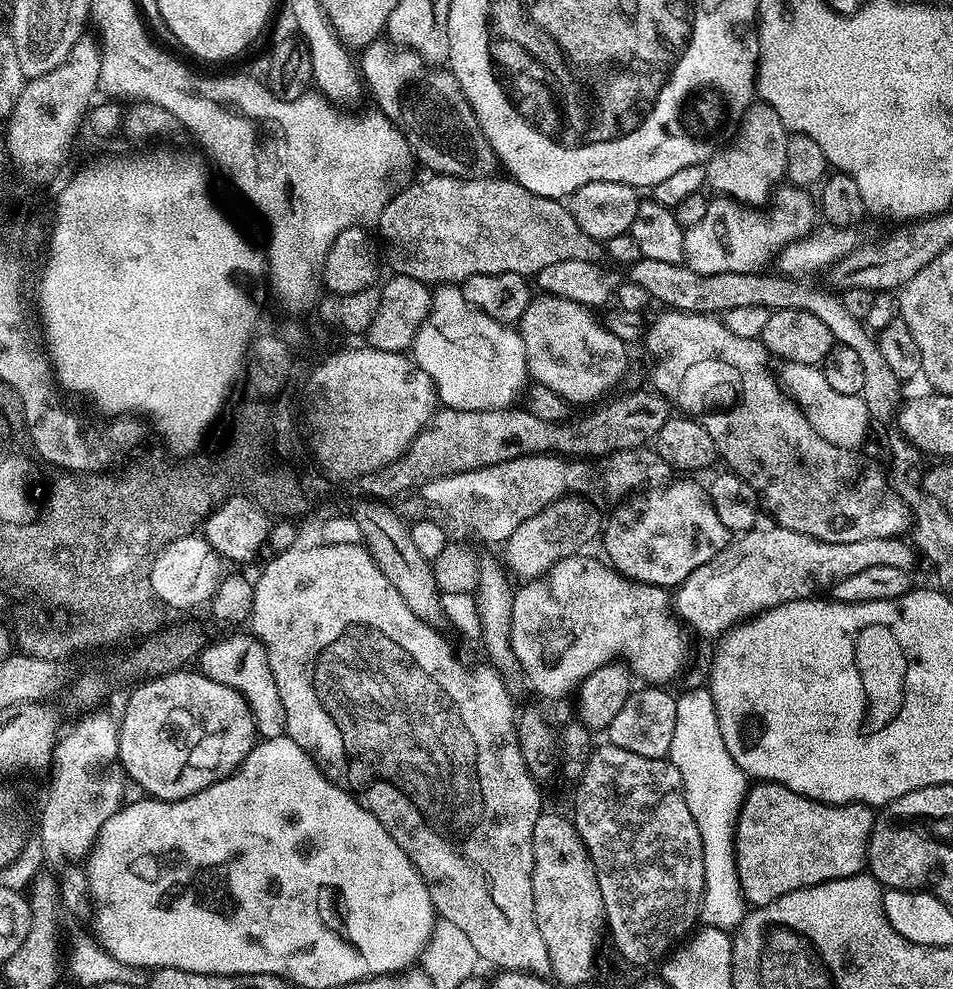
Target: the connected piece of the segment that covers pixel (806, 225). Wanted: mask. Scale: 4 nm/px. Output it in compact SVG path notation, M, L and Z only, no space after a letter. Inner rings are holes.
M804 186L787 187L777 187L765 208L749 206L721 194L709 199L702 222L683 229L684 263L698 274L755 272L763 269L763 264L771 260L773 263L788 244L804 239L818 224L818 204L813 193L811 196Z

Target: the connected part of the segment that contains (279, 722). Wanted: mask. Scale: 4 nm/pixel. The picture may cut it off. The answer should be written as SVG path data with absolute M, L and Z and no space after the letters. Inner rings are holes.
M251 634L228 636L225 640L216 640L212 645L201 647L198 653L198 670L222 686L230 686L246 698L256 723L256 731L265 740L285 735L286 710L282 710L282 698L278 698L278 686L270 670L270 662L262 642Z

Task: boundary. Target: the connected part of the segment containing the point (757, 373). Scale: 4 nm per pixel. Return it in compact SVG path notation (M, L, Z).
M664 310L661 313L661 316L657 318L653 326L651 323L646 332L646 345L648 344L650 349L660 354L660 361L657 362L656 369L652 372L651 387L660 395L665 396L669 402L674 402L675 407L677 404L680 407L677 409L683 415L689 418L704 419L703 426L714 438L717 453L722 457L723 463L725 465L736 464L736 475L751 486L752 491L756 493L759 503L762 505L763 511L765 508L773 516L771 519L775 523L782 525L786 530L798 530L798 534L806 534L810 538L818 538L822 542L862 542L862 538L903 537L913 527L912 511L900 495L893 490L885 469L883 467L880 469L874 461L859 456L861 454L859 451L850 448L839 448L834 442L827 441L810 424L799 404L782 387L777 373L772 373L768 369L770 353L759 340L738 338L738 334L730 334L730 330L726 330L723 319L717 318L715 315L703 316L697 312L677 312L675 310Z

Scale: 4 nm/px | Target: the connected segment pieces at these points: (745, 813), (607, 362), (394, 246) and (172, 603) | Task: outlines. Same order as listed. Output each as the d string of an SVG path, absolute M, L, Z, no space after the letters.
M756 782L747 789L736 826L738 882L745 901L763 906L799 888L861 875L868 862L868 839L874 812L867 804L823 804L781 784Z
M536 294L518 322L529 377L537 384L550 386L554 394L572 406L595 405L603 401L628 368L629 349L598 316L596 320L596 316L593 309L576 301L551 294Z
M424 174L421 180L406 185L404 189L401 187L384 207L378 221L378 236L383 251L388 251L387 267L389 264L397 276L409 276L426 285L439 286L459 285L478 274L518 274L532 278L553 262L601 259L601 241L590 238L590 234L578 226L567 203L534 194L517 180L496 175L469 178Z
M203 535L183 536L170 542L154 558L150 570L152 594L157 596L169 609L196 608L199 604L207 605L216 595L216 588L222 579L220 572L222 558L210 546Z

